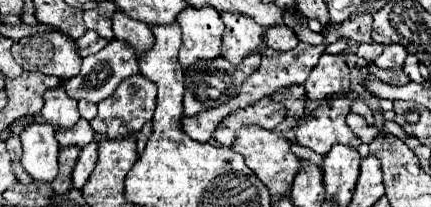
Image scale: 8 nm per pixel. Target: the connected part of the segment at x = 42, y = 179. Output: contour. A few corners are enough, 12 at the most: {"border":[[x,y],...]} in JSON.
{"border":[[31,124],[21,132],[21,164],[37,184],[57,176],[55,130]]}

